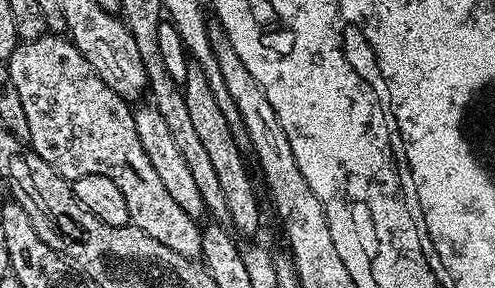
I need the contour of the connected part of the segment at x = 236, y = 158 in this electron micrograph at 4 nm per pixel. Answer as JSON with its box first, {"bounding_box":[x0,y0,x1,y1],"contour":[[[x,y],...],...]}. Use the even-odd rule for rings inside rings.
{"bounding_box":[181,63,259,238],"contour":[[[188,63],[187,77],[181,87],[185,98],[185,107],[189,110],[193,126],[197,130],[197,135],[201,137],[201,143],[205,145],[210,162],[217,173],[225,203],[229,206],[230,227],[240,237],[242,237],[241,235],[247,236],[243,238],[254,237],[251,235],[259,228],[259,196],[255,193],[251,172],[247,169],[246,162],[243,161],[244,149],[239,148],[238,142],[233,138],[233,133],[229,130],[229,125],[225,122],[225,117],[221,114],[216,99],[213,98],[213,91],[209,88],[209,82],[206,81],[206,76],[199,64]]]}

